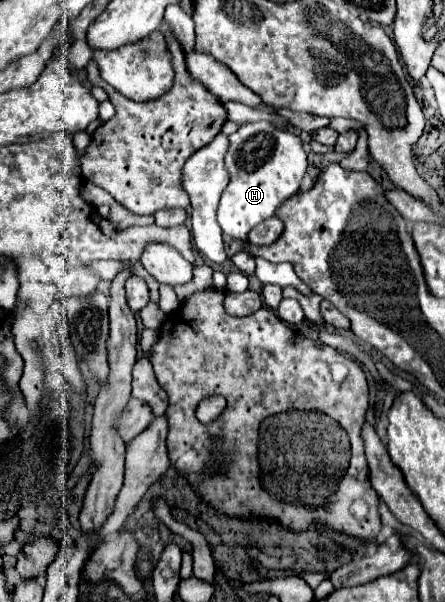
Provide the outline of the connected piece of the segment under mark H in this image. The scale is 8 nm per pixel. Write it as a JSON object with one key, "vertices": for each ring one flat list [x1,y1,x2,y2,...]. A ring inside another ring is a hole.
{"vertices":[[269,122,243,124,229,136,225,168,229,172,229,184,221,194,217,222,225,236,247,242,253,226,271,218,281,202,297,194,307,170,307,154,301,138,289,130,281,130]]}

